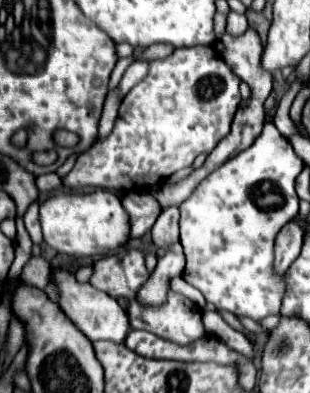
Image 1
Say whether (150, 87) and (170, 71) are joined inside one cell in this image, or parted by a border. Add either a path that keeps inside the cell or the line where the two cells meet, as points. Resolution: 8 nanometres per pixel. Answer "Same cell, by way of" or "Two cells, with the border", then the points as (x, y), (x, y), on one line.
Same cell, by way of (161, 81)

